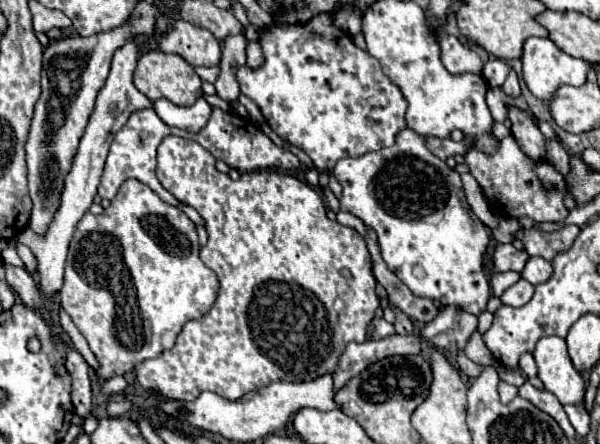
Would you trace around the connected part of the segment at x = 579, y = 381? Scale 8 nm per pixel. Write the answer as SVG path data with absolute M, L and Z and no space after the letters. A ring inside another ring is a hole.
M542 337L536 343L534 359L546 391L556 395L562 405L580 405L584 401L584 377L574 369L562 337Z

